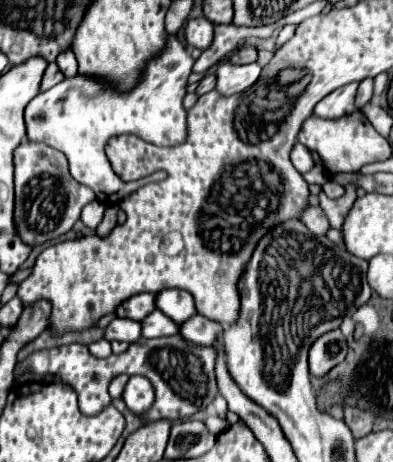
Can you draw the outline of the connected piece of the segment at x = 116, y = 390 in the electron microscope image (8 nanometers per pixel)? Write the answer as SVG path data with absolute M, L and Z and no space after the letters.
M122 374L122 376L116 376L112 382L110 382L110 396L112 398L122 398L122 394L124 394L124 384L128 382L128 376L126 374Z

